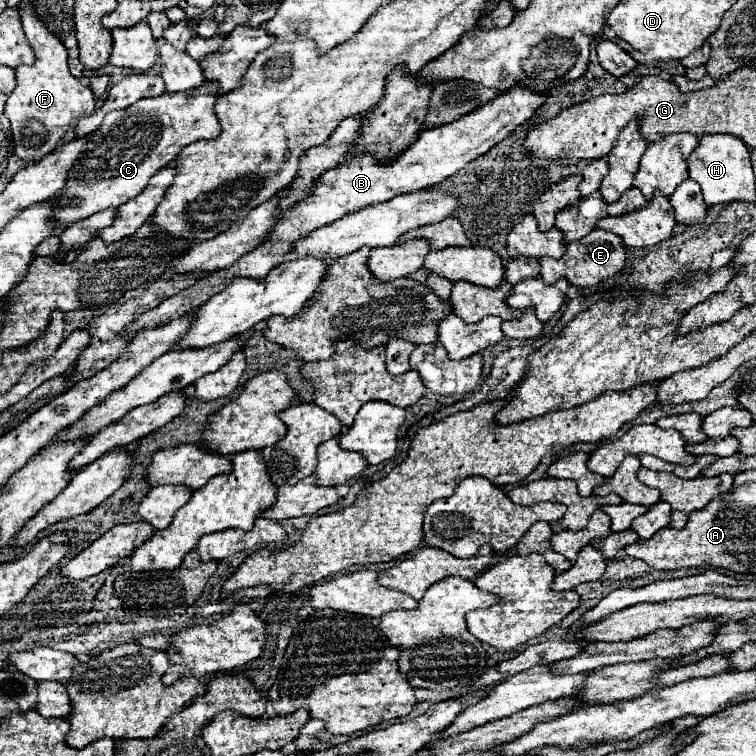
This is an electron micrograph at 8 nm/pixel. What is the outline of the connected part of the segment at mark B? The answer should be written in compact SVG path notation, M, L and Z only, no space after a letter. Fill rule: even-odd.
M513 86L503 96L497 96L493 102L469 112L467 116L461 116L459 120L421 132L417 142L391 164L377 164L371 154L363 154L347 160L341 168L337 166L325 172L323 180L319 180L319 184L315 184L315 188L311 188L311 192L299 204L291 206L291 216L275 224L275 232L271 232L271 240L267 240L267 244L259 244L255 252L247 252L233 266L207 274L199 278L193 286L163 300L157 308L145 312L143 316L139 316L139 320L127 324L123 334L135 334L143 328L157 328L179 316L195 312L207 298L219 294L233 278L265 278L277 264L283 262L283 256L291 252L295 240L305 238L313 230L339 220L339 216L345 216L347 212L357 212L357 208L387 202L393 196L417 192L443 182L445 178L461 170L469 162L469 158L483 156L489 148L499 144L509 132L527 122L543 102L545 94L537 94L525 86Z

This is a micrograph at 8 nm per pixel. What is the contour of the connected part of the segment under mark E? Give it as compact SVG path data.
M595 228L585 238L567 244L563 258L559 258L559 260L541 258L539 264L541 264L539 278L545 284L555 284L559 278L567 278L573 286L595 286L595 284L607 280L609 276L621 272L621 268L625 266L625 248L623 248L623 242L619 236Z

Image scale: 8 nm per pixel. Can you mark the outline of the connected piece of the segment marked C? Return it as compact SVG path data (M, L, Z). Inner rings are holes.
M203 84L195 92L163 92L155 98L143 98L131 108L107 114L101 126L89 134L85 150L67 174L67 184L55 202L55 230L65 230L99 210L125 204L143 192L149 178L175 160L187 144L219 136L221 126L213 114L217 90L217 84Z

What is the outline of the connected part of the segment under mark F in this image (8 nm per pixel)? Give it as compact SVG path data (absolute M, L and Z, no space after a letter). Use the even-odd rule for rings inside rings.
M33 2L17 8L23 20L23 30L31 48L35 50L37 60L33 66L19 66L15 70L17 88L9 94L5 114L11 120L15 156L37 162L65 140L69 128L73 128L79 118L91 116L95 112L95 94L89 86L71 76L67 68L67 50L63 48L61 40L51 34L43 22L39 22Z

